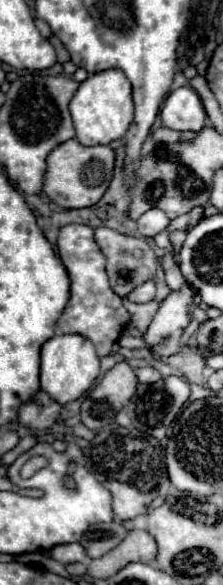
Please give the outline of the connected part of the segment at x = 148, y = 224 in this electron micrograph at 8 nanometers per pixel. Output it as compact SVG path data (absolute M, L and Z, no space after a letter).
M149 209L137 219L137 225L143 237L155 237L157 233L165 231L165 227L169 225L169 219L161 209Z

